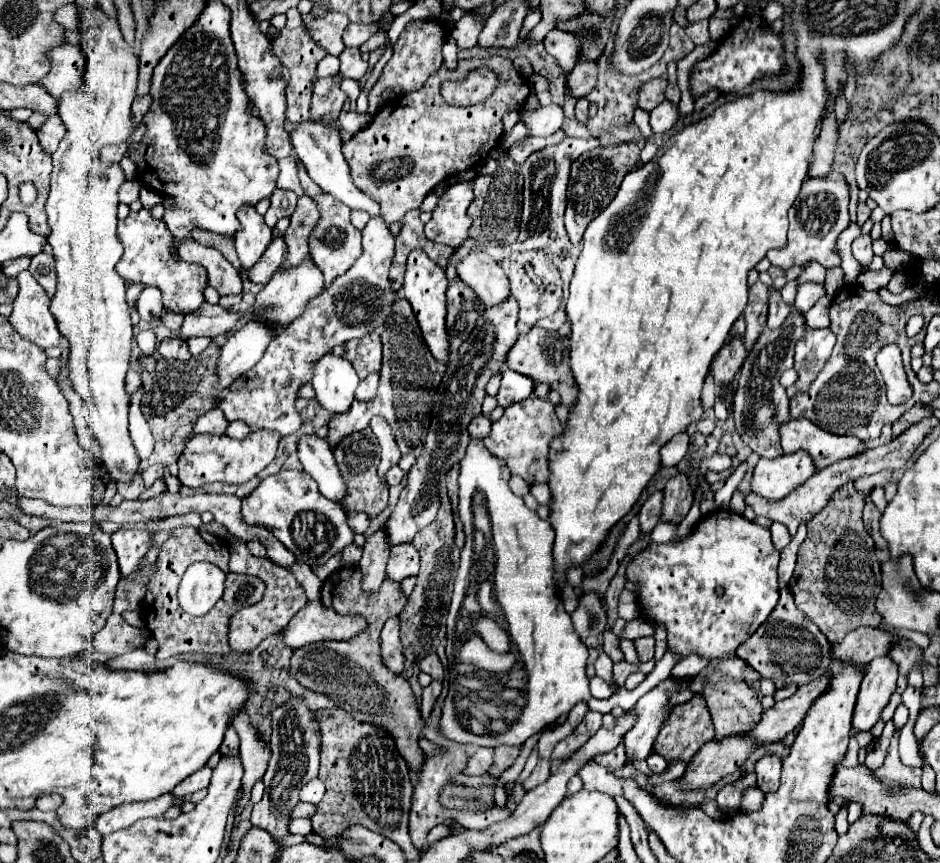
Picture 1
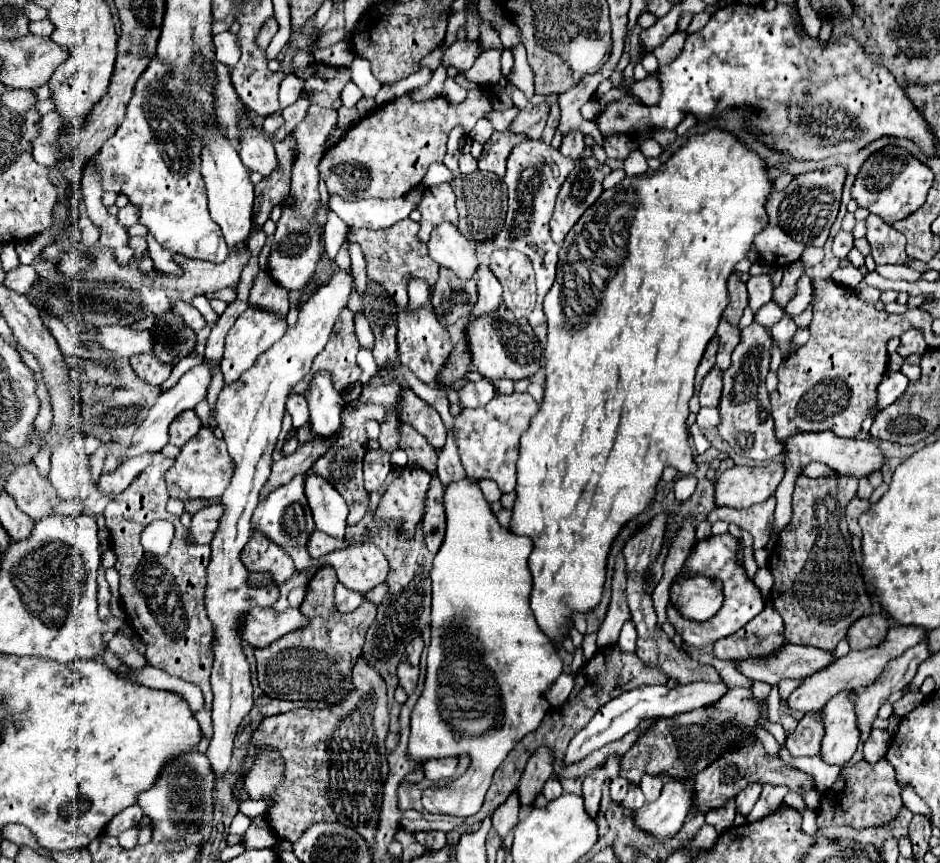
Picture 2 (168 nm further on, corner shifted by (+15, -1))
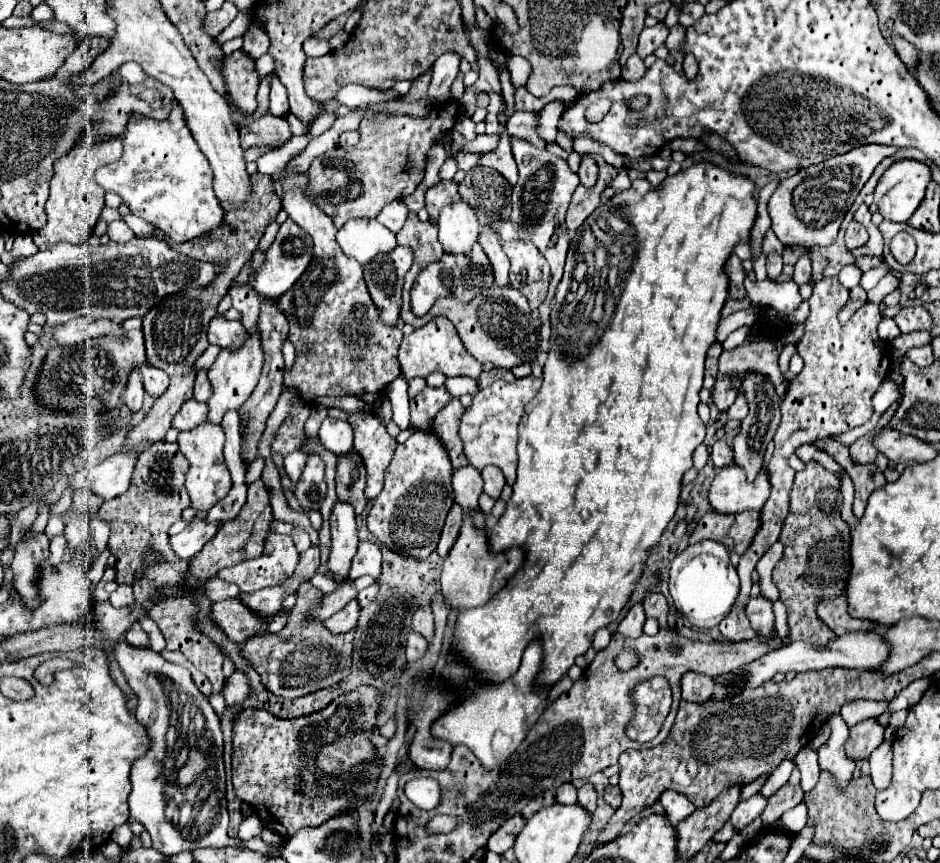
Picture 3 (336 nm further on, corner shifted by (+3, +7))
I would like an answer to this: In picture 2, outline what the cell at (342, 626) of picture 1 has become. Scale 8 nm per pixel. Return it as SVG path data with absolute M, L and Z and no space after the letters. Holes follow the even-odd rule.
M253 609L245 617L243 639L253 647L267 647L273 641L281 639L285 633L293 633L305 625L309 625L307 617L299 609Z

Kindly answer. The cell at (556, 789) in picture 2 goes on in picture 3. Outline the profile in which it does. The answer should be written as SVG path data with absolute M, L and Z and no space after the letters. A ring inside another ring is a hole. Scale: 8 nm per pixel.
M567 783L567 785L561 785L557 791L555 791L555 801L557 803L563 803L563 805L575 805L577 803L577 789Z

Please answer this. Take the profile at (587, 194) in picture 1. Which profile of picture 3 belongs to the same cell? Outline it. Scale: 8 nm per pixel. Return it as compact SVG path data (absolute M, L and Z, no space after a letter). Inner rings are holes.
M593 157L593 159L597 165L605 165L607 175L601 175L601 179L597 181L597 185L593 189L587 189L583 185L577 187L567 210L567 229L569 231L575 231L577 227L583 225L583 221L599 207L599 199L601 199L603 189L611 183L611 179L617 177L617 171L607 161L601 161L601 157Z

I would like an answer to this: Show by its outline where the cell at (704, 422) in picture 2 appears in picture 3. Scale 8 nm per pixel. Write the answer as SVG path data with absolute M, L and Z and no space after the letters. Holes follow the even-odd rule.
M739 395L737 399L735 399L735 403L729 407L729 411L727 411L727 415L729 415L729 419L745 419L747 417L747 413L749 413L749 405L747 405L747 399L743 397L743 395Z

